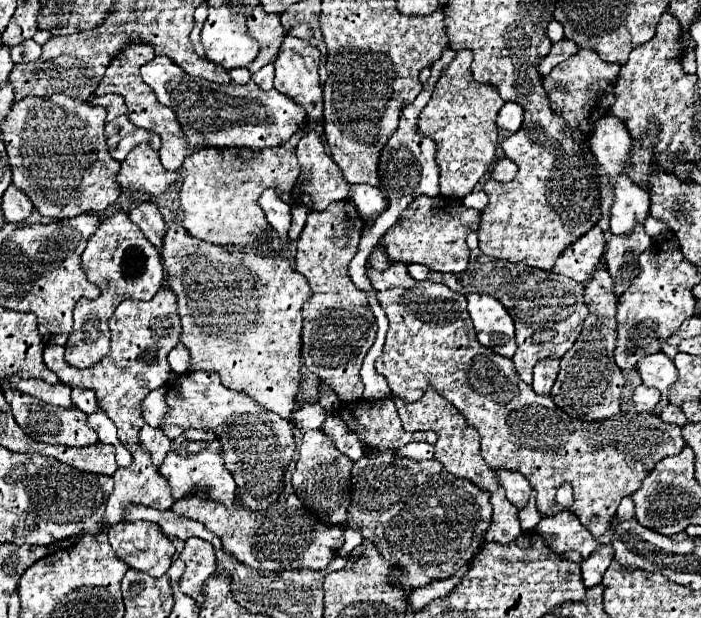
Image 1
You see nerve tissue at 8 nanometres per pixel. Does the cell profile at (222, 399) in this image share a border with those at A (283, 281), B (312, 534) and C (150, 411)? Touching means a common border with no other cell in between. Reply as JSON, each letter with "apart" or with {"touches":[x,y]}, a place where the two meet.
{"A":{"touches":[241,392]},"B":{"touches":[250,507]},"C":{"touches":[166,404]}}

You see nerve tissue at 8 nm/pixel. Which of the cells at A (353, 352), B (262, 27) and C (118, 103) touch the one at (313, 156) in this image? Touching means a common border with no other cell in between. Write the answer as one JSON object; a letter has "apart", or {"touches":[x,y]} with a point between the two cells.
{"A":{"touches":[329,204]},"B":"apart","C":"apart"}

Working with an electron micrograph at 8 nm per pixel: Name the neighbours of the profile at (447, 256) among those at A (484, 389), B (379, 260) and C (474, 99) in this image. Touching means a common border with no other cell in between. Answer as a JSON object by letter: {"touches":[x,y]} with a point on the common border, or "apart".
{"A":{"touches":[401,262]},"B":{"touches":[386,251]},"C":{"touches":[451,196]}}

